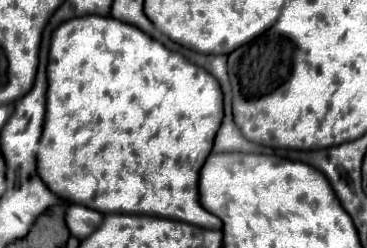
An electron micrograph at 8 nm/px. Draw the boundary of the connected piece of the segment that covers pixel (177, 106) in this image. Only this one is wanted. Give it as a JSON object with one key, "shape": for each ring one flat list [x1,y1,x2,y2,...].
{"shape":[[82,16,82,18,72,18,64,24,60,24,52,32,46,78,48,78,46,122,44,122,44,130,42,130,42,140,38,142,36,160,38,160,38,176,42,176,42,180,46,180,46,186,56,196,62,196,62,200,66,200,70,204,86,204,86,208,94,208,104,214,112,214,112,212,148,214,148,216,190,222,190,224,202,226,202,228,214,228,214,230,222,228,222,222,214,214,204,210,198,200,198,174,200,174,204,160,208,158,208,154,212,150,214,136,216,136,216,130,222,120,222,92,212,74,208,74,206,70,184,60,180,54,166,50,160,42,150,40,150,36,146,36,142,30,138,30,130,24,124,24,110,16]]}

